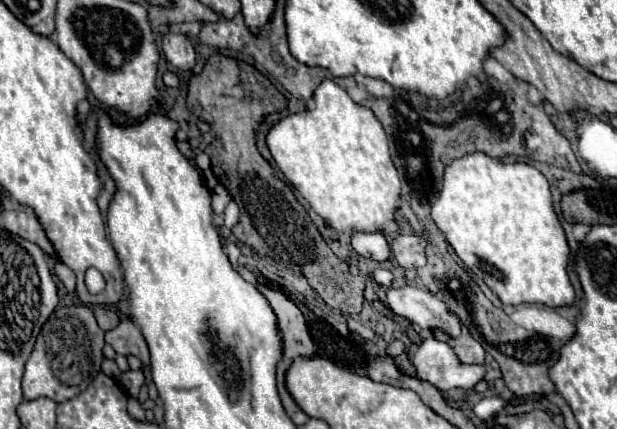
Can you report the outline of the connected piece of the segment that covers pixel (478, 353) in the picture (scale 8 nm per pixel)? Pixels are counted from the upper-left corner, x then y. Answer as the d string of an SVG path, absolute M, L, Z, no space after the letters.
M463 328L463 334L459 338L449 338L447 334L443 334L441 330L435 330L433 336L437 340L443 340L443 342L449 342L451 348L457 352L457 356L467 362L467 364L483 364L485 360L485 350L479 342L475 342L475 338L469 334L467 328Z

